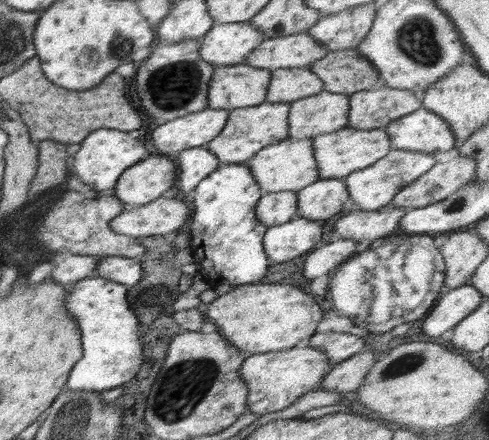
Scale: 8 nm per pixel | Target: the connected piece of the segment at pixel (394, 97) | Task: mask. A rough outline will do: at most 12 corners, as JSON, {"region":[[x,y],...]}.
{"region":[[387,86],[348,97],[346,126],[383,129],[422,107],[420,95]]}

